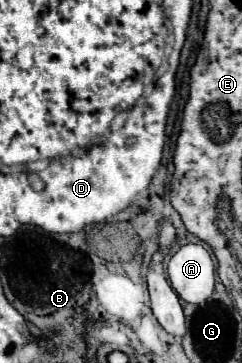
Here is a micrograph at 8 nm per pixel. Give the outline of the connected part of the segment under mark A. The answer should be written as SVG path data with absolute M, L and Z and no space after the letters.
M197 243L179 247L169 259L167 279L181 301L205 303L215 287L215 267L209 251Z

